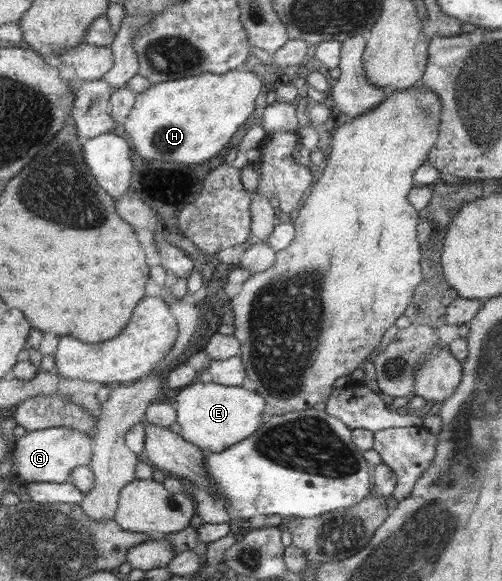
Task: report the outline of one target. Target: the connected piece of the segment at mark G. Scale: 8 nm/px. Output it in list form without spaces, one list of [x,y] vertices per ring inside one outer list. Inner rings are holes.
[[[65,427],[30,431],[18,442],[17,472],[30,483],[70,483],[76,468],[92,464],[95,456],[96,440],[87,433]]]

